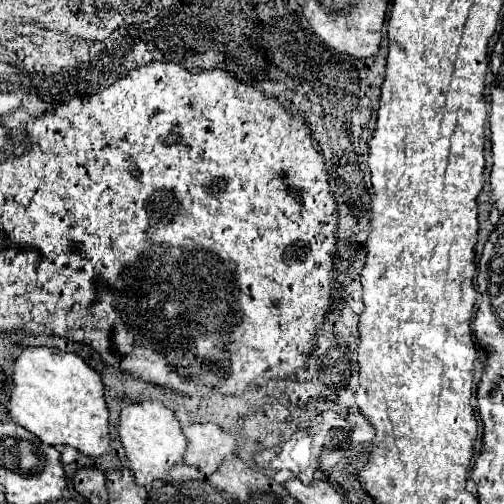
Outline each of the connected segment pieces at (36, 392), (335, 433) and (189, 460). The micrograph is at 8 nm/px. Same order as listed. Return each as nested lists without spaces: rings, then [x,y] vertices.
[[[25,348],[13,368],[13,392],[9,400],[9,414],[13,422],[33,432],[43,444],[73,446],[87,456],[107,456],[113,452],[109,436],[109,408],[105,402],[105,384],[101,374],[93,370],[81,356],[61,352],[59,348]]]
[[[325,411],[311,422],[309,428],[305,428],[305,430],[301,430],[301,432],[295,432],[295,434],[291,436],[291,440],[287,440],[285,444],[279,444],[279,446],[275,446],[275,448],[269,448],[269,450],[259,452],[259,454],[255,456],[255,462],[257,462],[261,468],[271,468],[271,470],[287,468],[287,470],[291,470],[299,480],[303,480],[303,484],[311,484],[315,472],[321,468],[319,458],[321,458],[323,450],[335,452],[337,448],[347,448],[347,446],[351,444],[349,434],[351,434],[351,430],[347,428],[347,422],[345,422],[339,414],[335,414],[335,412],[332,411]]]
[[[191,424],[191,426],[183,426],[183,432],[189,440],[189,448],[187,448],[187,456],[185,456],[185,464],[189,466],[197,466],[201,472],[213,474],[217,472],[217,468],[221,466],[221,462],[237,452],[237,438],[229,432],[225,432],[221,426],[217,424]]]

